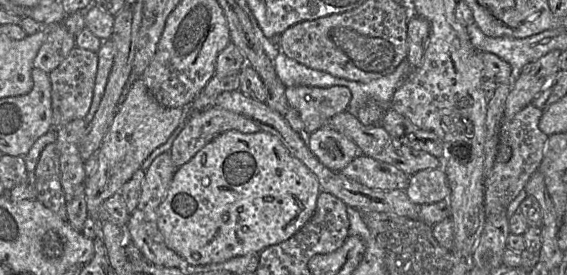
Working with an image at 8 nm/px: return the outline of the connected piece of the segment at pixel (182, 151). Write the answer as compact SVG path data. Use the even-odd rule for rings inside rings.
M209 107L206 110L189 114L189 118L184 128L177 136L169 150L174 166L176 168L181 167L183 164L190 161L197 152L199 152L214 138L230 130L250 134L261 131L261 128L252 120L219 107Z

